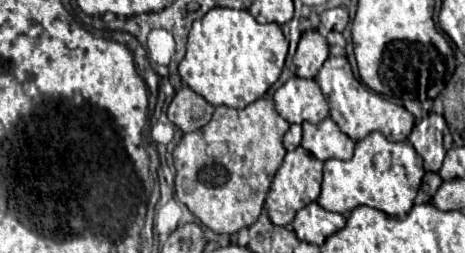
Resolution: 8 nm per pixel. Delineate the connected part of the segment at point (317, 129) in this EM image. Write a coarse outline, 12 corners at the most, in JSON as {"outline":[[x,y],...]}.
{"outline":[[326,117],[302,123],[316,159],[352,159],[354,141]]}

